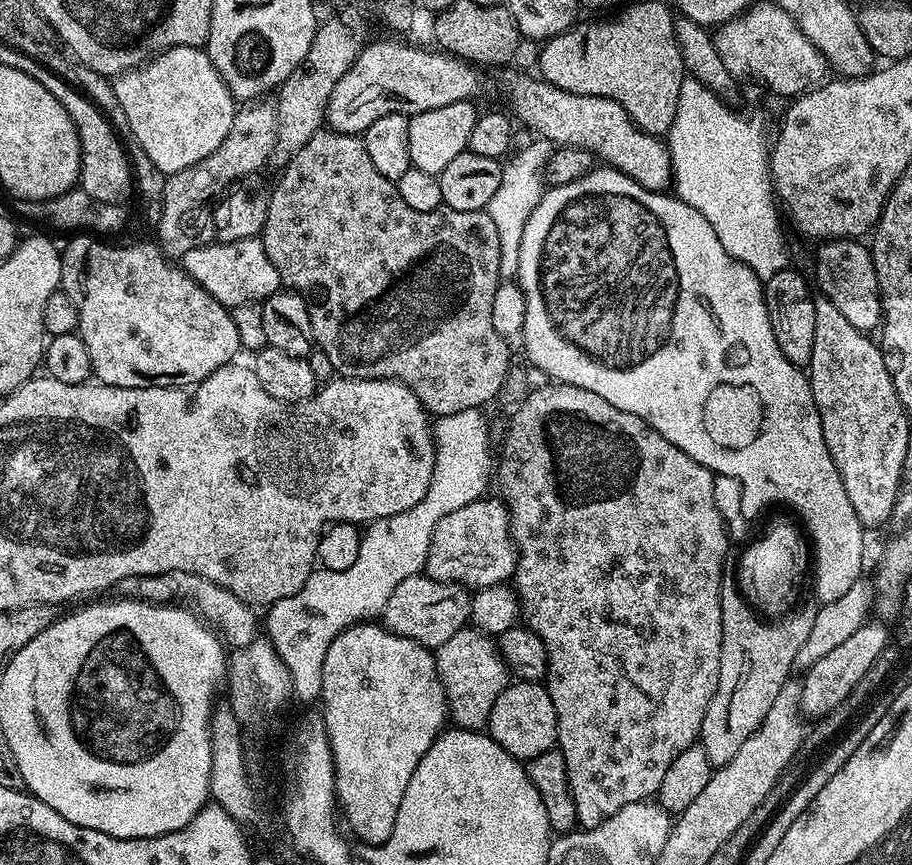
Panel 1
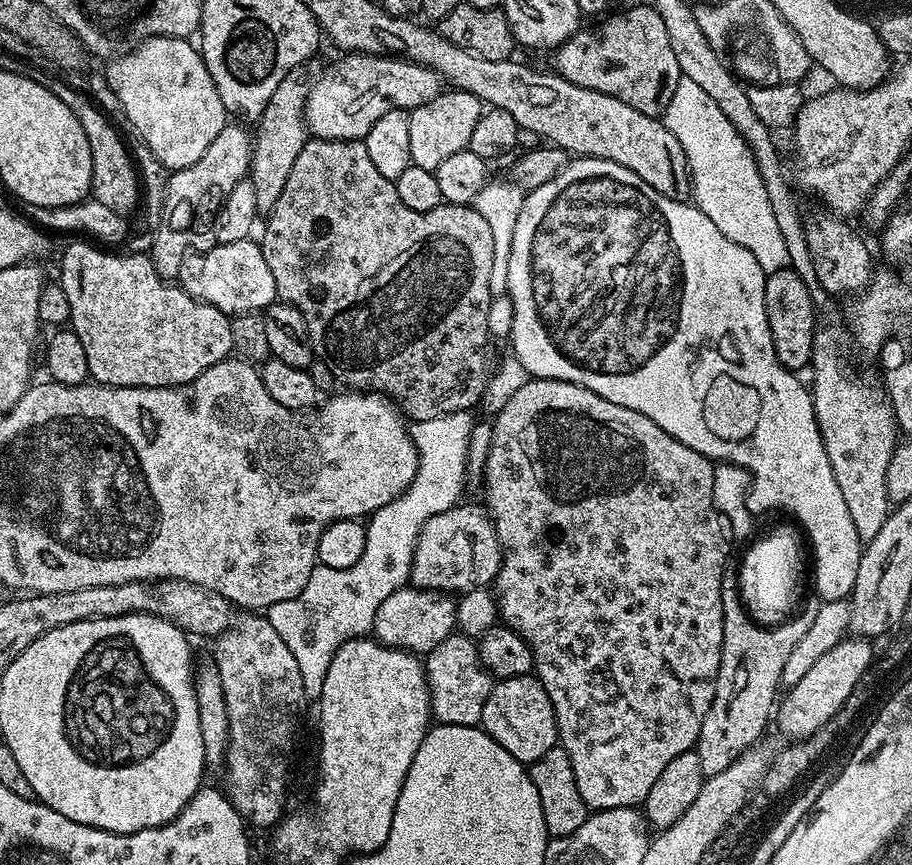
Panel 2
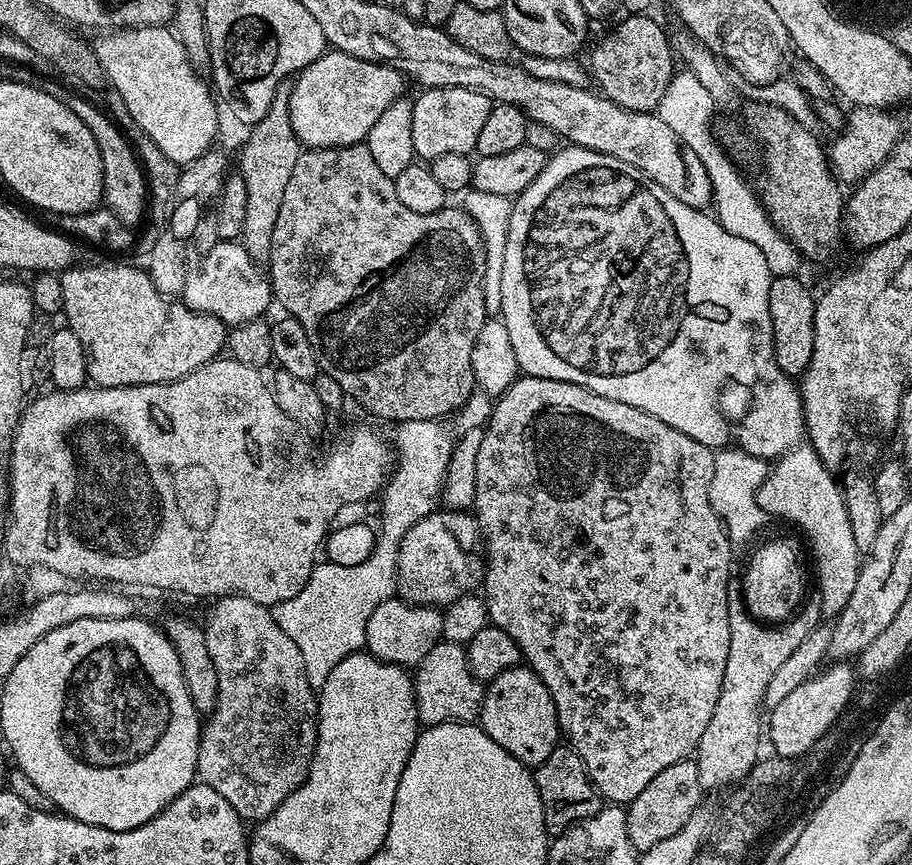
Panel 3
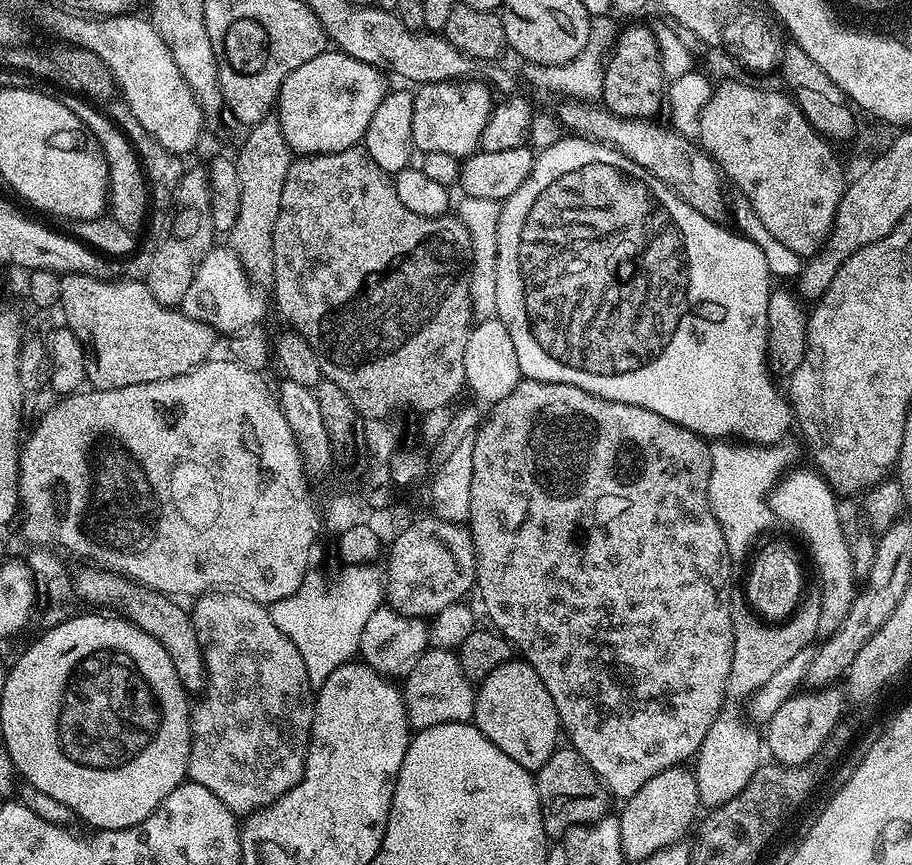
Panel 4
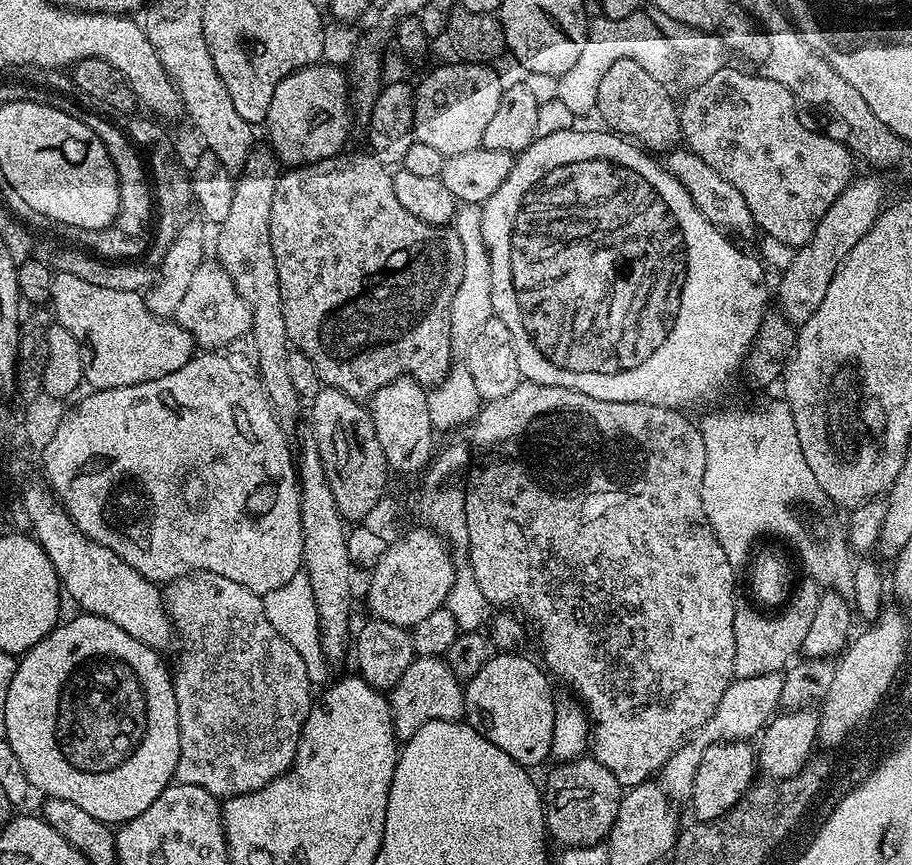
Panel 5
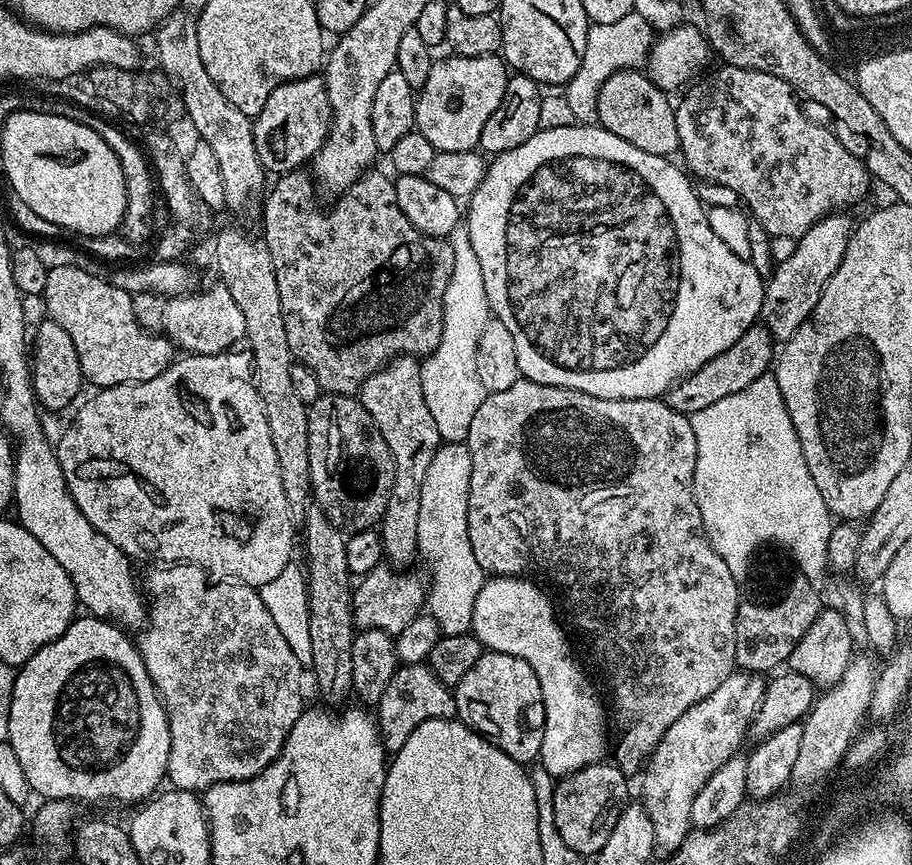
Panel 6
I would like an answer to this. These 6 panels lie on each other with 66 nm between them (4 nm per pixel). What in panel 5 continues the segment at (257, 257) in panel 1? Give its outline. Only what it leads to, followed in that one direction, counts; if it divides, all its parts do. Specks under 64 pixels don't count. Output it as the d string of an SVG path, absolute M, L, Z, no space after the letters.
M206 262L198 266L174 319L191 334L199 347L200 344L204 347L201 348L204 350L224 350L227 344L227 348L235 345L252 330L252 308L246 306L230 274L218 262Z

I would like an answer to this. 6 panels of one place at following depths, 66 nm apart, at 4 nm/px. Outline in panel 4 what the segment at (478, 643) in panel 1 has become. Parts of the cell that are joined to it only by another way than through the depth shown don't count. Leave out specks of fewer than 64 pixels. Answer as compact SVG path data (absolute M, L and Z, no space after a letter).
M429 647L423 658L402 680L404 709L408 715L408 727L412 730L438 726L439 724L459 724L472 720L476 705L476 688L473 681L462 674L455 651L447 648Z

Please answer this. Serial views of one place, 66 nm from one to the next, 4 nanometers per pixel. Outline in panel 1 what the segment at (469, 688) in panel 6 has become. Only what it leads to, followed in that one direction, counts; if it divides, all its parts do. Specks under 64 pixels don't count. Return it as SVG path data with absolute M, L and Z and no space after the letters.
M516 680L509 683L508 687L502 690L502 694L498 694L494 710L490 710L486 732L498 742L498 746L502 746L502 750L506 750L521 762L553 751L557 747L556 711L554 702L550 702L547 687L535 680Z

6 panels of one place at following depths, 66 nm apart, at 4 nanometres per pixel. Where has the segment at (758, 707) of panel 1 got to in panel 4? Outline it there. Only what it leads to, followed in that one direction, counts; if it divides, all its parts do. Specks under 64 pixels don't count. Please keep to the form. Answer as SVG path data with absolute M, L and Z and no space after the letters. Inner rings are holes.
M733 587L734 658L730 662L730 678L728 679L728 696L731 699L743 701L756 692L780 667L786 666L790 658L805 651L809 647L808 643L817 639L818 618L822 618L822 598L816 590L809 590L804 597L806 603L803 608L788 618L786 626L776 626L773 623L765 623L760 616L746 610L743 587ZM721 714L706 730L706 738L702 738L702 746L694 757L694 775L698 786L698 798L705 809L719 808L721 804L730 802L734 794L742 794L746 790L746 782L754 778L762 763L762 736L751 723L739 720L736 716Z

